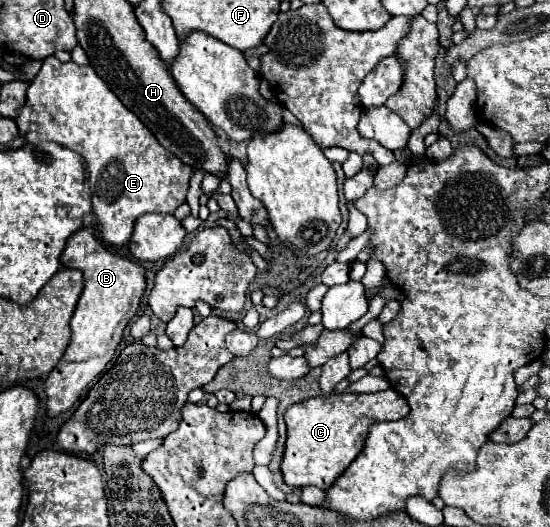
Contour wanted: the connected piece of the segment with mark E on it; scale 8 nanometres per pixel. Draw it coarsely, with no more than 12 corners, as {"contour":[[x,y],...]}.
{"contour":[[46,57],[20,135],[88,163],[102,243],[186,203],[192,167],[92,67]]}

